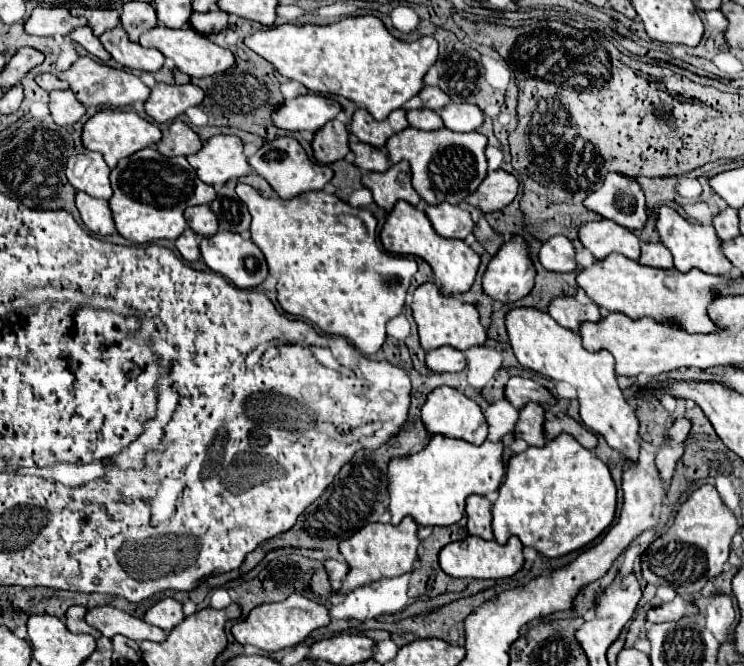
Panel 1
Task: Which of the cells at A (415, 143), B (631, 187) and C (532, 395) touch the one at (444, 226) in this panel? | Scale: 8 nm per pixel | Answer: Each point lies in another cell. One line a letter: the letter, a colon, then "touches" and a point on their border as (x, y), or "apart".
A: touches (444, 202)
B: apart
C: apart

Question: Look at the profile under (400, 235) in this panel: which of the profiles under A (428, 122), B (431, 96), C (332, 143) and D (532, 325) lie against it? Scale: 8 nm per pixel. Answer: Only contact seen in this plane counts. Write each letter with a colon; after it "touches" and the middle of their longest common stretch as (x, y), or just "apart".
A: apart
B: apart
C: apart
D: apart

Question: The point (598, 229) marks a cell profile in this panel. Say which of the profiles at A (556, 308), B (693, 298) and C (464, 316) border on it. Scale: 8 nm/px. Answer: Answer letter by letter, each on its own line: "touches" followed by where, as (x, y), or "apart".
A: apart
B: touches (619, 253)
C: apart

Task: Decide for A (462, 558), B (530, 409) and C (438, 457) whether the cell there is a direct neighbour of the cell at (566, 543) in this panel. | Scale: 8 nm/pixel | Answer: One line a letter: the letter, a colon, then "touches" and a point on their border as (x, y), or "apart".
A: touches (508, 539)
B: touches (538, 445)
C: touches (502, 478)

